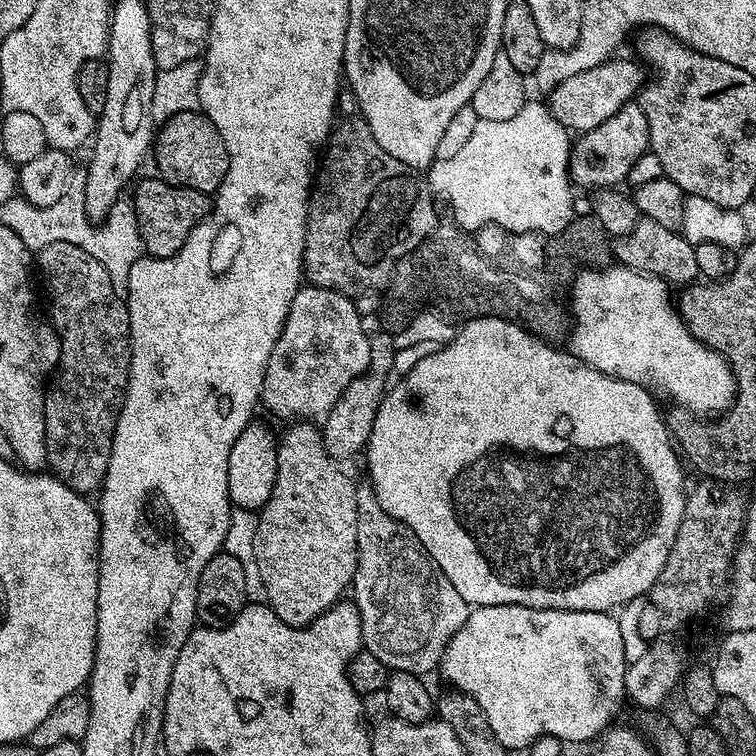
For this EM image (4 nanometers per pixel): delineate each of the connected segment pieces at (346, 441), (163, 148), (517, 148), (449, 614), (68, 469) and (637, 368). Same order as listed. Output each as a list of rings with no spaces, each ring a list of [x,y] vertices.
[[[380,330],[373,333],[370,338],[370,366],[368,371],[350,382],[350,386],[342,394],[342,398],[335,403],[330,415],[322,422],[321,436],[326,452],[332,460],[345,462],[354,457],[360,450],[367,447],[367,443],[378,414],[378,406],[384,399],[388,386],[386,378],[393,373],[394,360],[397,349],[393,346],[392,335]]]
[[[203,111],[179,112],[159,125],[154,136],[154,160],[159,179],[190,190],[215,194],[228,173],[228,151],[218,126]]]
[[[525,102],[522,110],[518,110],[514,118],[506,118],[506,122],[477,120],[474,134],[470,134],[470,139],[457,150],[454,158],[433,160],[426,172],[426,184],[434,197],[452,207],[452,216],[456,219],[453,221],[465,230],[484,230],[495,226],[506,232],[542,232],[545,236],[552,236],[574,218],[574,185],[568,174],[572,146],[568,129],[553,118],[545,103]]]
[[[371,486],[357,487],[356,509],[356,573],[350,592],[362,618],[364,648],[392,672],[427,677],[427,672],[437,671],[450,638],[466,622],[470,605],[430,558],[416,532],[382,510]]]
[[[50,242],[50,246],[39,249],[38,252],[38,276],[44,279],[44,288],[48,291],[48,312],[52,329],[60,339],[61,358],[56,365],[55,372],[51,373],[46,384],[44,394],[44,421],[46,422],[46,454],[48,455],[47,467],[66,486],[70,486],[81,494],[92,494],[103,485],[104,475],[110,466],[110,454],[112,453],[112,439],[116,429],[116,419],[120,413],[120,407],[124,405],[124,392],[128,389],[128,375],[130,374],[130,318],[125,297],[118,290],[114,290],[114,282],[110,274],[106,274],[106,266],[98,262],[86,250],[78,246],[70,246],[70,242]]]
[[[588,266],[576,273],[570,293],[571,326],[567,351],[608,376],[618,376],[661,392],[673,405],[697,414],[723,414],[736,398],[736,379],[727,360],[706,346],[684,325],[667,280],[623,266]]]

